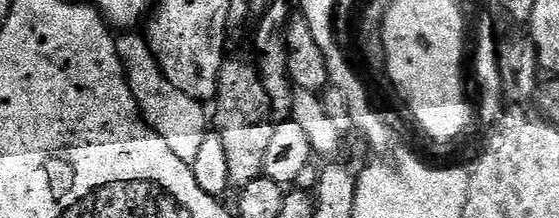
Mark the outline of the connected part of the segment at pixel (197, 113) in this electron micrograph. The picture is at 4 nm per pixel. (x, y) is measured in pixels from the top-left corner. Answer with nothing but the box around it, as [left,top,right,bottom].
[117,33,208,165]

